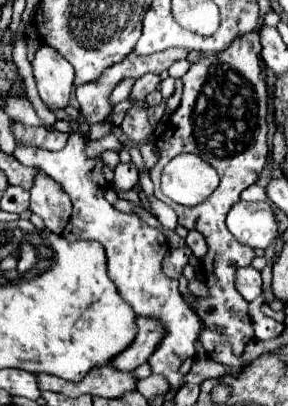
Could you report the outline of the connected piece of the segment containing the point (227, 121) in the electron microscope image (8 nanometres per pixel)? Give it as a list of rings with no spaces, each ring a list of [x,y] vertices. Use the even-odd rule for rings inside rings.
[[[256,31],[238,37],[228,51],[222,51],[212,57],[202,57],[204,61],[194,63],[194,71],[188,71],[182,77],[184,91],[178,109],[170,115],[170,129],[164,131],[156,139],[156,147],[160,153],[160,161],[150,171],[150,179],[154,183],[154,195],[170,205],[176,215],[178,223],[186,229],[196,229],[206,237],[208,253],[202,259],[204,281],[208,287],[208,297],[194,297],[192,305],[198,317],[208,325],[204,333],[200,333],[200,343],[206,349],[210,359],[228,367],[230,375],[242,373],[242,353],[246,343],[254,337],[254,329],[248,317],[248,303],[246,299],[234,289],[234,273],[238,267],[250,265],[254,259],[254,251],[248,245],[242,245],[234,239],[234,235],[226,227],[226,215],[232,205],[240,201],[240,193],[250,187],[260,171],[266,165],[268,145],[266,145],[266,115],[268,115],[268,91],[266,91],[266,73],[262,71],[260,59],[260,37]],[[218,63],[218,67],[226,71],[212,71],[210,67]],[[180,153],[196,153],[204,161],[208,161],[220,175],[218,191],[214,191],[208,201],[196,207],[184,207],[172,203],[160,191],[160,167],[164,167],[170,159]],[[218,325],[224,327],[224,335],[214,333],[210,327]]]

